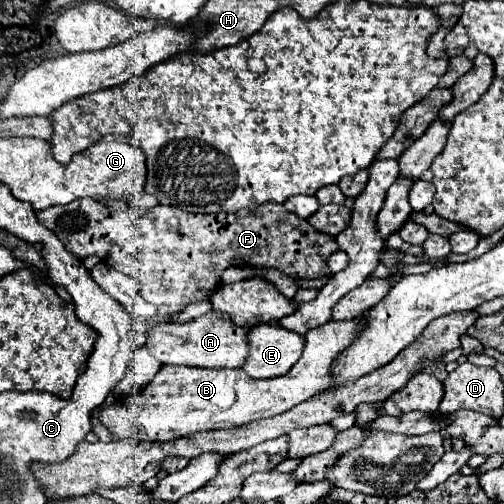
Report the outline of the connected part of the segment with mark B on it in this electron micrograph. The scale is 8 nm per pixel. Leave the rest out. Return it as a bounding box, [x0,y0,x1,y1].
[100,318,364,442]

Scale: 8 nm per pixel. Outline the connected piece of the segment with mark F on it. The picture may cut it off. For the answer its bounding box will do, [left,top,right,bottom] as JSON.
[36,198,338,314]

